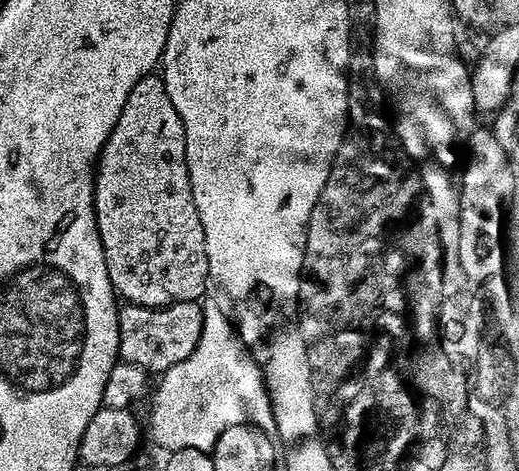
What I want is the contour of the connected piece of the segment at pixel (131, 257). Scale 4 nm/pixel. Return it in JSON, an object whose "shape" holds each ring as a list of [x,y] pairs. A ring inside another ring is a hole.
{"shape":[[[152,75],[143,77],[129,91],[129,99],[125,99],[125,107],[105,143],[105,147],[99,152],[97,172],[95,175],[95,222],[101,239],[101,247],[105,253],[105,267],[109,271],[109,279],[116,294],[124,302],[132,305],[144,305],[150,309],[159,309],[162,305],[172,305],[178,301],[199,301],[206,289],[209,289],[207,275],[207,256],[205,255],[205,231],[201,227],[201,219],[197,215],[197,207],[193,203],[193,191],[191,180],[187,174],[187,156],[185,155],[185,131],[181,123],[181,115],[173,107],[169,95],[165,91],[165,83],[162,76]]]}

